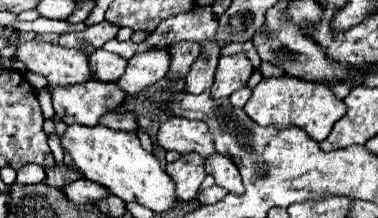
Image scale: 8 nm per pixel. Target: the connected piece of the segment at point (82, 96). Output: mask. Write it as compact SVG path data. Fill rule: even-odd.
M90 80L70 88L48 88L48 92L52 94L56 116L62 118L64 124L96 126L102 114L124 102L124 92L112 82L104 84Z

